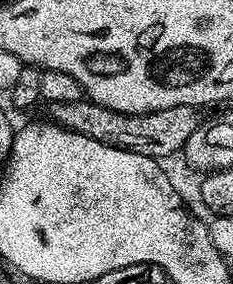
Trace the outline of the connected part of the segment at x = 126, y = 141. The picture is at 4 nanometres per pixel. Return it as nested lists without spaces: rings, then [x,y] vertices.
[[[86,98],[77,102],[61,102],[50,105],[50,119],[62,128],[68,128],[77,134],[85,134],[89,138],[97,138],[97,142],[105,142],[105,146],[117,146],[137,154],[164,158],[182,153],[185,142],[189,142],[189,134],[197,130],[201,123],[200,109],[193,104],[169,106],[165,110],[156,112],[142,112],[141,114],[125,114],[114,112],[105,106],[95,104]]]

